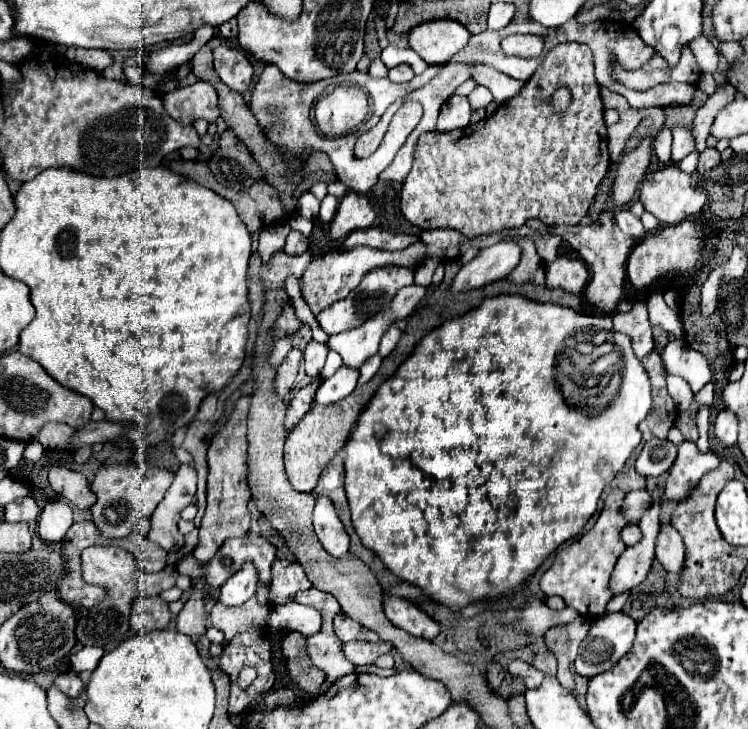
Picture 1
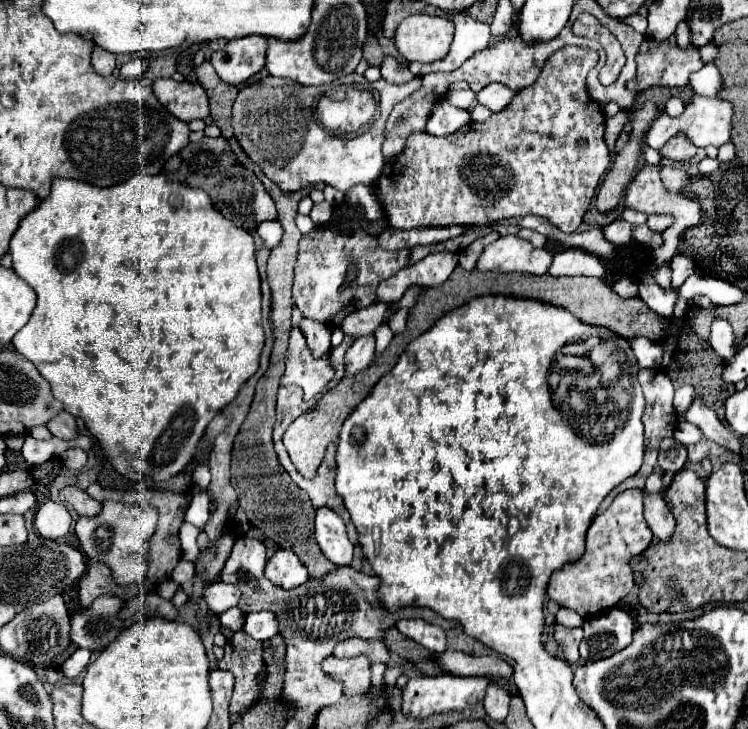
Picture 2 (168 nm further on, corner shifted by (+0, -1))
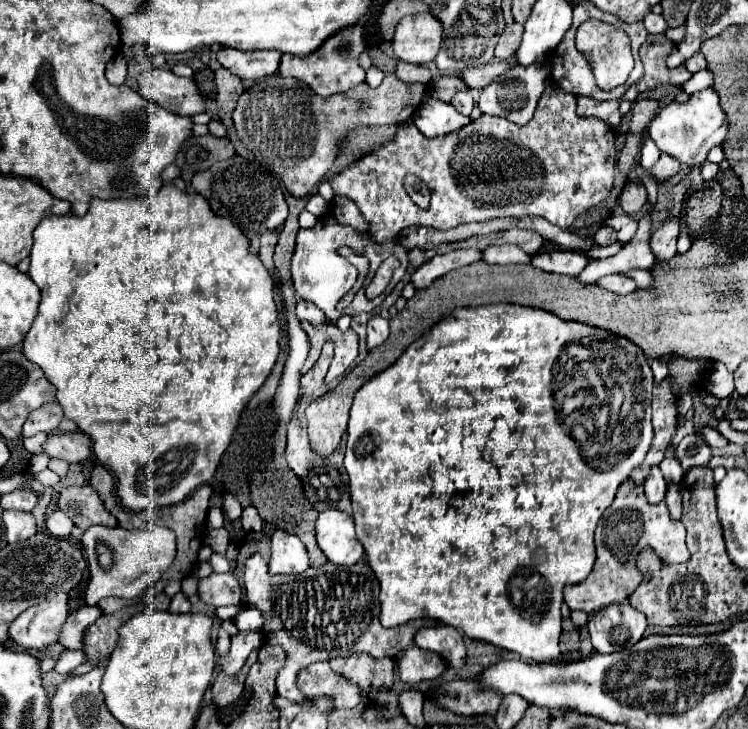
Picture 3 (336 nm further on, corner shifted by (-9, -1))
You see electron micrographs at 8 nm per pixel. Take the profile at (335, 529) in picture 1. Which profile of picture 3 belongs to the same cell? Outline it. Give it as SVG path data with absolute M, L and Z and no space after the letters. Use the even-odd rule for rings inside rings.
M339 509L319 513L315 535L319 549L335 565L353 565L363 557L363 545L355 537L353 519Z

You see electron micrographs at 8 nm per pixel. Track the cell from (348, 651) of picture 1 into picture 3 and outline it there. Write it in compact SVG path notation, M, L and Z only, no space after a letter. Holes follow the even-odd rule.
M327 661L313 663L311 667L299 671L297 687L307 699L329 697L337 709L355 707L363 701L361 691L341 675L333 673Z

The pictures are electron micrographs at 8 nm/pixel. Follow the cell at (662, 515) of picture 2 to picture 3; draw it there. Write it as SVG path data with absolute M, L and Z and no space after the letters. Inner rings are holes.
M657 465L651 467L651 473L647 475L643 487L645 487L645 495L647 495L649 503L659 503L659 501L665 499L667 483L665 483L665 479L663 479L663 475L661 475L661 469L659 469Z

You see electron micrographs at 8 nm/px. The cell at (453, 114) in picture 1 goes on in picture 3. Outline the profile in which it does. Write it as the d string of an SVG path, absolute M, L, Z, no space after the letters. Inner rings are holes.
M425 99L413 113L413 121L417 125L417 129L427 137L441 137L445 133L457 131L459 127L465 127L467 123L471 123L469 117L461 115L451 103L439 101L439 99Z

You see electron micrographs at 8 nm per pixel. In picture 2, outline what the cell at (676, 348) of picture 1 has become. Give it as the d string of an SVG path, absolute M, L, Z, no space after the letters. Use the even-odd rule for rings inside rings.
M685 385L675 390L674 409L678 411L678 415L682 415L690 407L692 399L694 399L694 387Z

